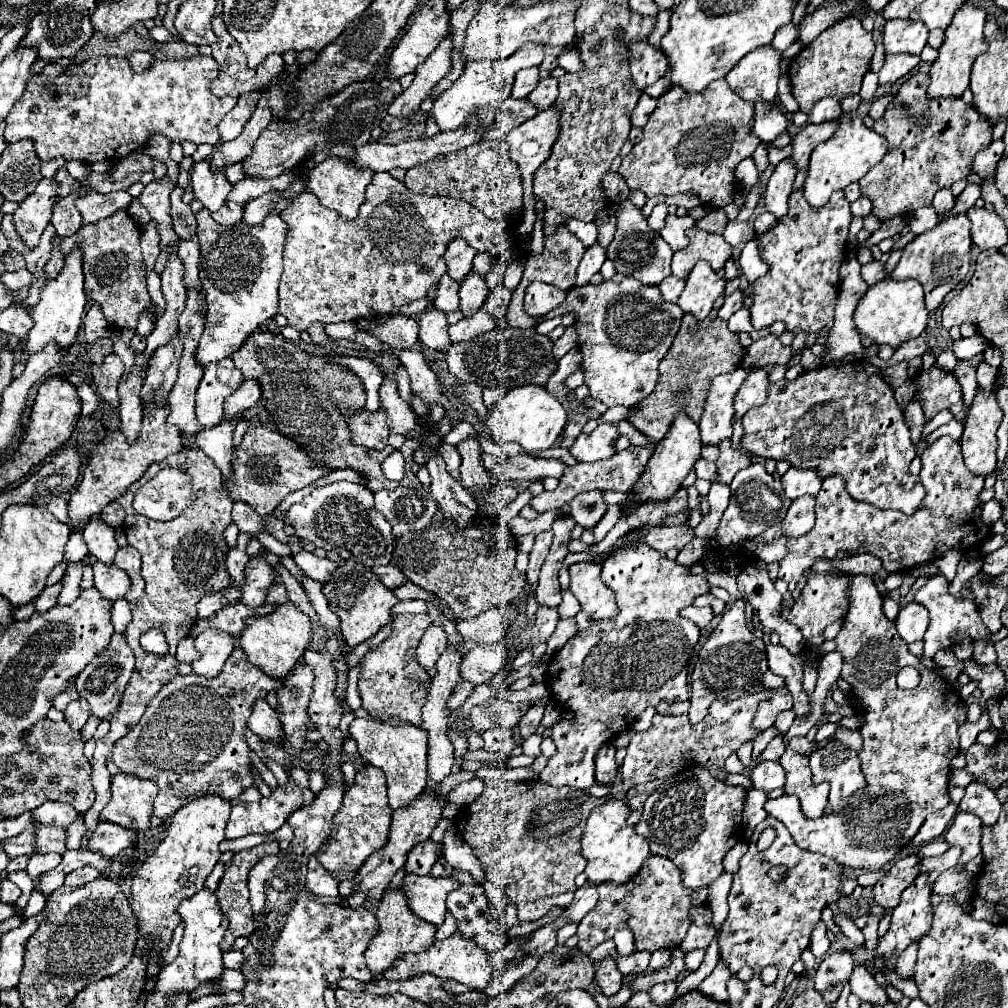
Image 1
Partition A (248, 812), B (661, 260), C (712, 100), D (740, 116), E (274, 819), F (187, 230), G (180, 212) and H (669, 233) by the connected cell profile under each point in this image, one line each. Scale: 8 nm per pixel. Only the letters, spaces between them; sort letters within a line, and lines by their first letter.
A E
B
C D
F G
H

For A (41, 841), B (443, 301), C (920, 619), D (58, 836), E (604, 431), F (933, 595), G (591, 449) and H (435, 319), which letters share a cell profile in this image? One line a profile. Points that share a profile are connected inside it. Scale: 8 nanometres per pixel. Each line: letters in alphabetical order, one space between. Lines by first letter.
A D
B
C
E G
F
H

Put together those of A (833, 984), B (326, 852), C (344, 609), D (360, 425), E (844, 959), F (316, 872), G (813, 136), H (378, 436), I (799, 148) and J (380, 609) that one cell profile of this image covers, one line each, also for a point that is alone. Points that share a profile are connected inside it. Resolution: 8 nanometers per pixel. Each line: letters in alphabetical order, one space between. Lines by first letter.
A E
B
C J
D H
F
G I

